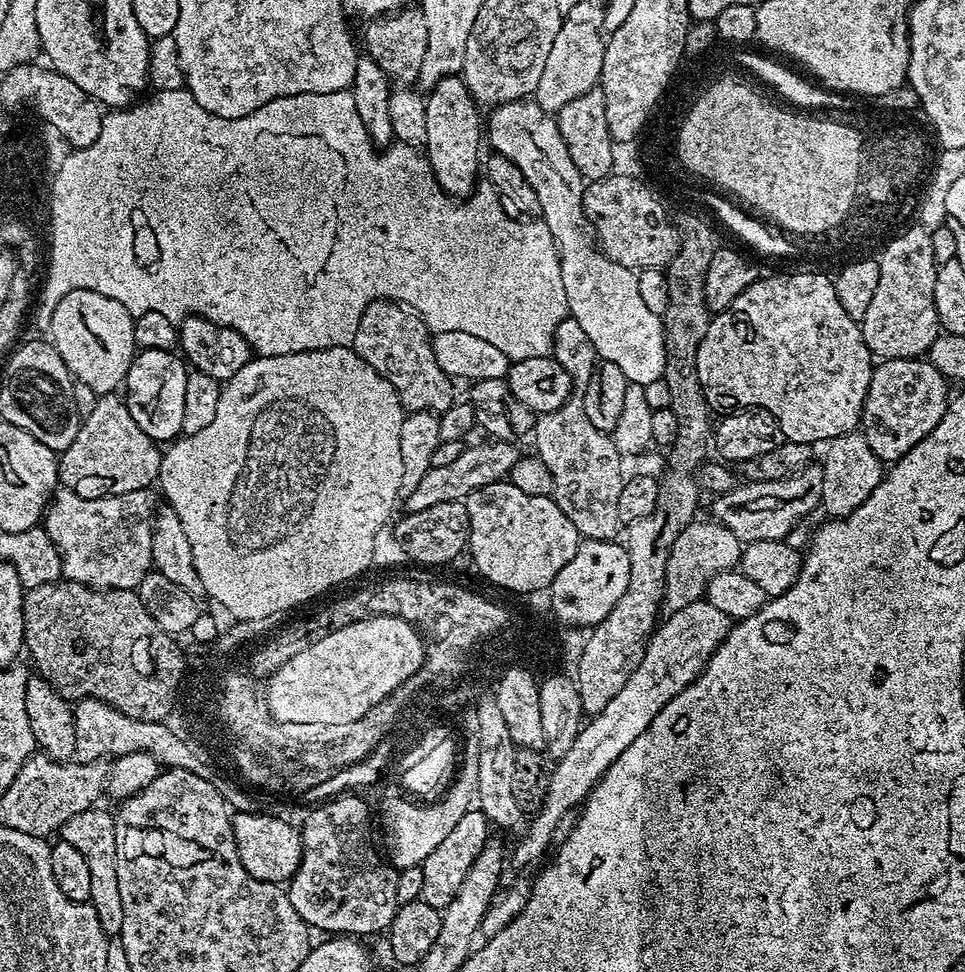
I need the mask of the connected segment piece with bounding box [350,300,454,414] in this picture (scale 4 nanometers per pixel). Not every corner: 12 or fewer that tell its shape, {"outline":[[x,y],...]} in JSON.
{"outline":[[391,300],[366,306],[350,347],[405,413],[439,414],[453,381],[430,333]]}

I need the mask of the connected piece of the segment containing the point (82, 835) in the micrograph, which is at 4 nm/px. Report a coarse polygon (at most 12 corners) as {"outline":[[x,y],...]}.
{"outline":[[98,806],[58,836],[88,867],[104,935],[122,926],[116,821]]}

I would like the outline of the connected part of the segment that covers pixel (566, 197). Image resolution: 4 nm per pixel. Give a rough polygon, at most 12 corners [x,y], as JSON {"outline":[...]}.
{"outline":[[491,109],[486,140],[538,194],[571,319],[629,384],[664,374],[638,275],[600,251],[555,115]]}

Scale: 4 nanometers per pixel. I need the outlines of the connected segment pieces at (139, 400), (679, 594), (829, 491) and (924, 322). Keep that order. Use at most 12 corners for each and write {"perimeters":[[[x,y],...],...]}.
{"perimeters":[[[137,351],[122,385],[153,442],[181,435],[189,375],[175,351]],[[693,519],[674,538],[664,570],[668,612],[735,569],[742,542],[724,524]],[[863,431],[827,441],[820,508],[854,514],[886,475]],[[931,231],[878,253],[860,332],[873,357],[920,358],[941,335]]]}

